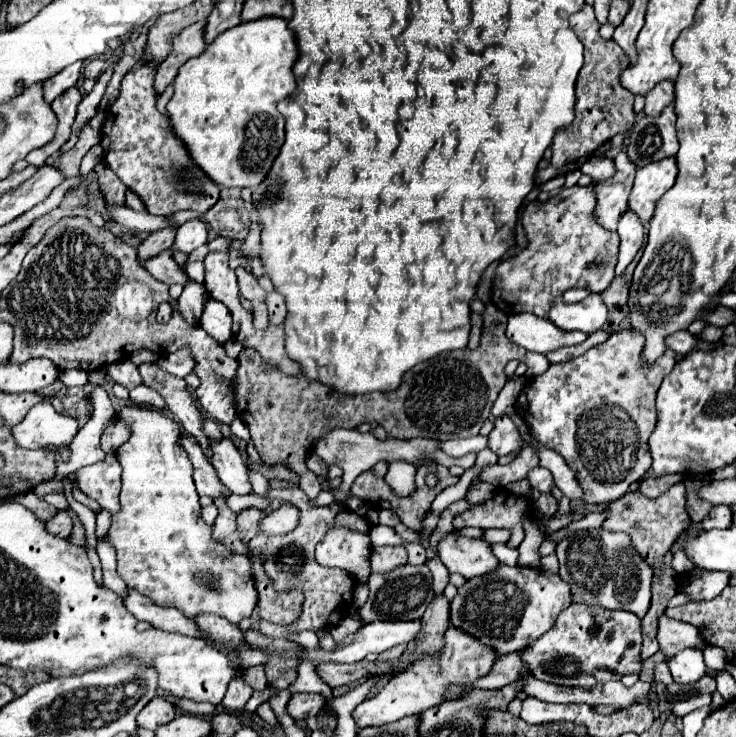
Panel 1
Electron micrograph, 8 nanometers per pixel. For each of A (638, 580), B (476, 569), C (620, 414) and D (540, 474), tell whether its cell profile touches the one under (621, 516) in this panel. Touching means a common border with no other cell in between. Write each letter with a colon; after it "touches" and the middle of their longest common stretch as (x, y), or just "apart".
A: touches (632, 545)
B: apart
C: touches (617, 499)
D: apart

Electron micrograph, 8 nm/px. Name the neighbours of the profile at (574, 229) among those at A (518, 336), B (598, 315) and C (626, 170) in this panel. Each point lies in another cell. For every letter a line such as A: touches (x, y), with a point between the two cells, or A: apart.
A: touches (529, 313)
B: touches (550, 303)
C: touches (593, 214)

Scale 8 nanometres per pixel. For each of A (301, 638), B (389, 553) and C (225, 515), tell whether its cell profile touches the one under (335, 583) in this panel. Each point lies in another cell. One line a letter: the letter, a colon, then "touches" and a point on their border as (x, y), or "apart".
A: touches (301, 630)
B: apart
C: touches (240, 537)

